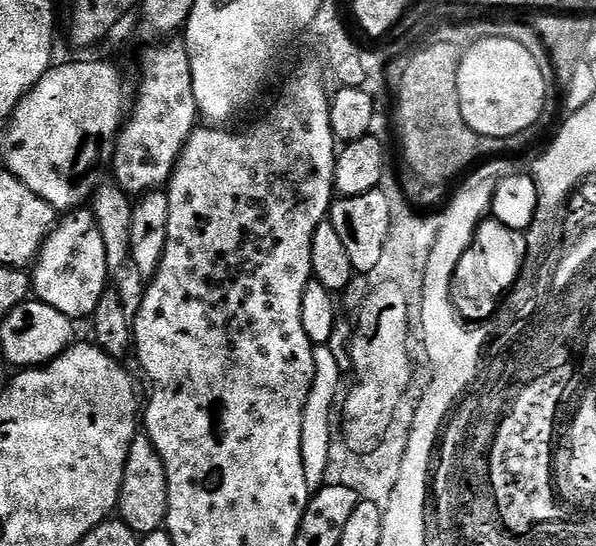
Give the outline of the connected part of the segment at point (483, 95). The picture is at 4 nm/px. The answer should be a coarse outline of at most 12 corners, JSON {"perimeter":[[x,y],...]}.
{"perimeter":[[481,39],[457,66],[463,120],[483,136],[535,125],[547,96],[535,57]]}

